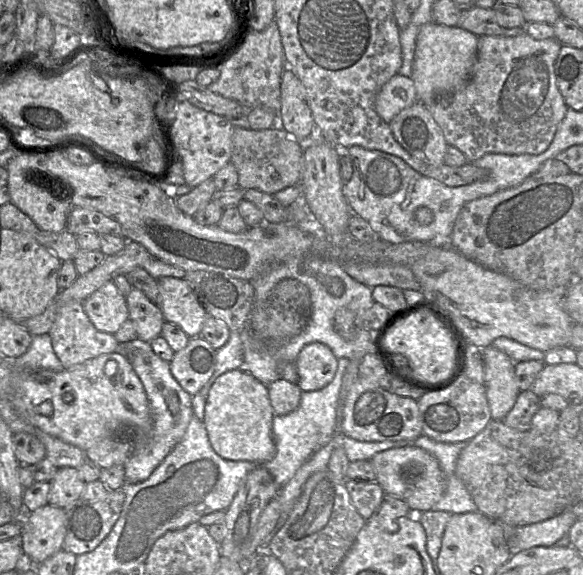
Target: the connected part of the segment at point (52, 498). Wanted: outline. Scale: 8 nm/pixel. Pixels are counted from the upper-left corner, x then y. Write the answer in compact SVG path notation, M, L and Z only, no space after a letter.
M72 467L59 468L50 483L48 504L59 508L66 508L79 500L85 488L85 482L80 478L79 471Z

